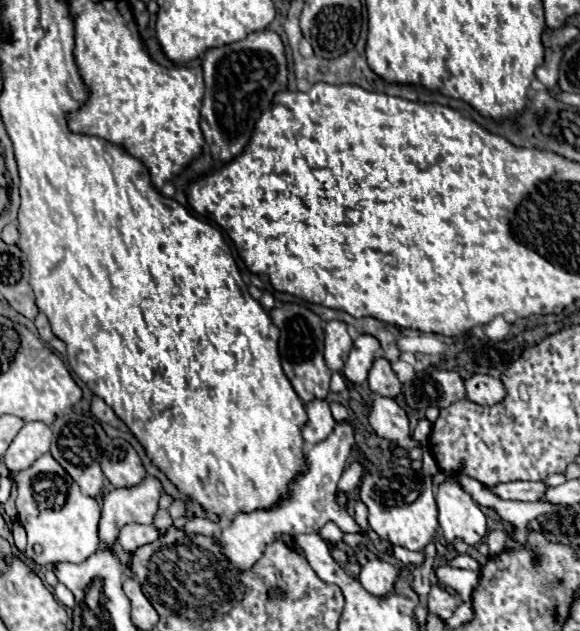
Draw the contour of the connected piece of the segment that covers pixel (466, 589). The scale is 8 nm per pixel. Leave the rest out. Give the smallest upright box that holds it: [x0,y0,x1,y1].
[436,565,480,603]

